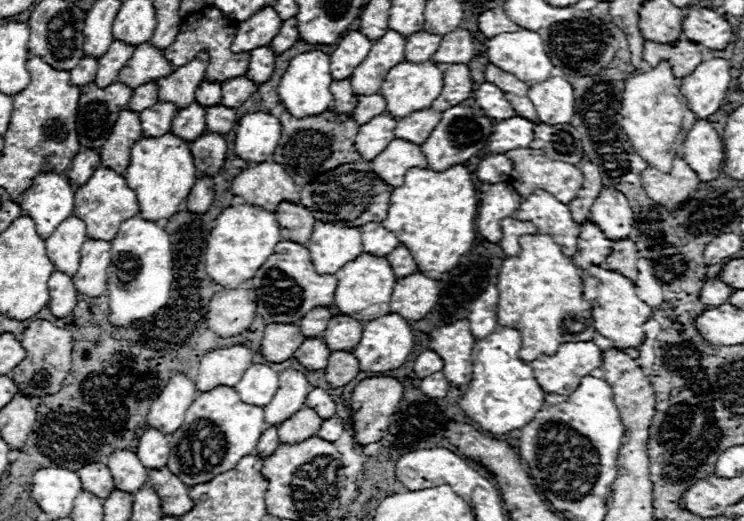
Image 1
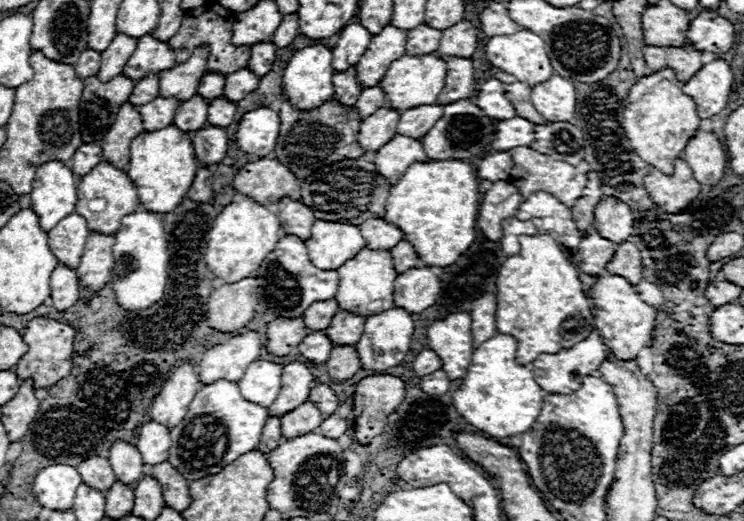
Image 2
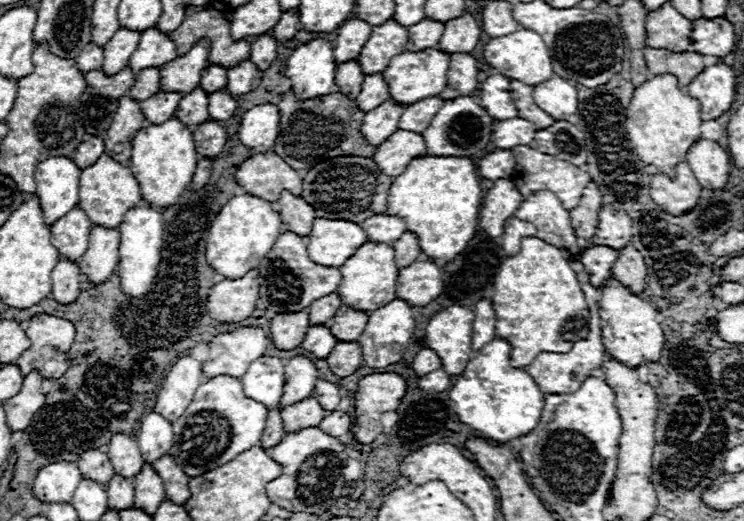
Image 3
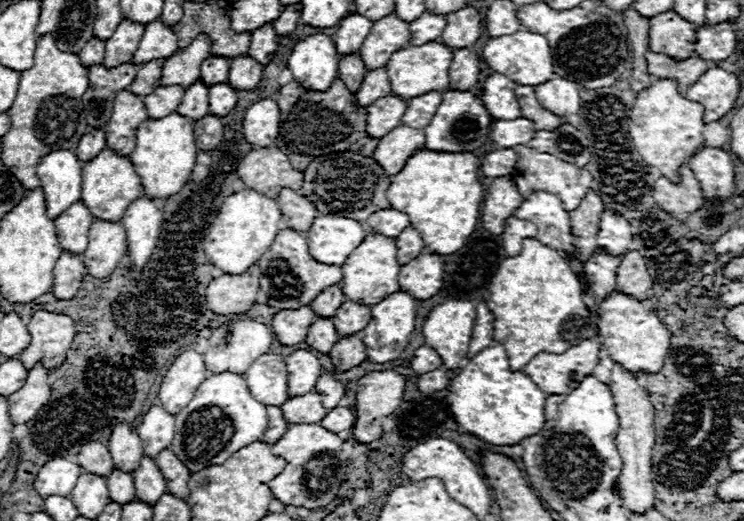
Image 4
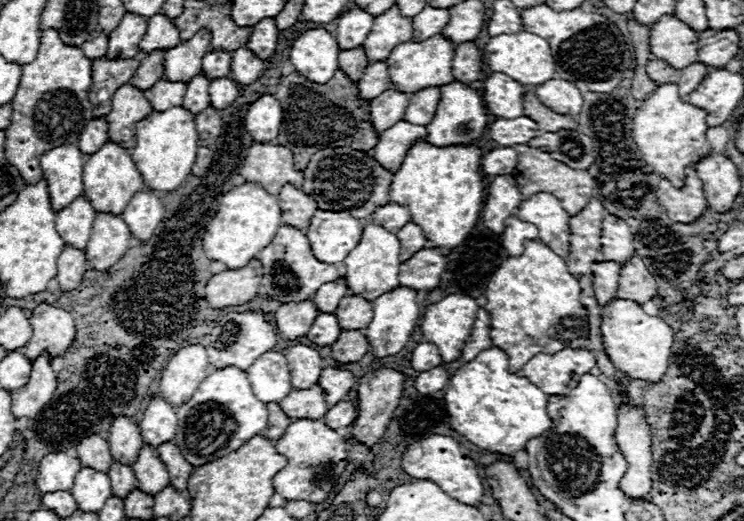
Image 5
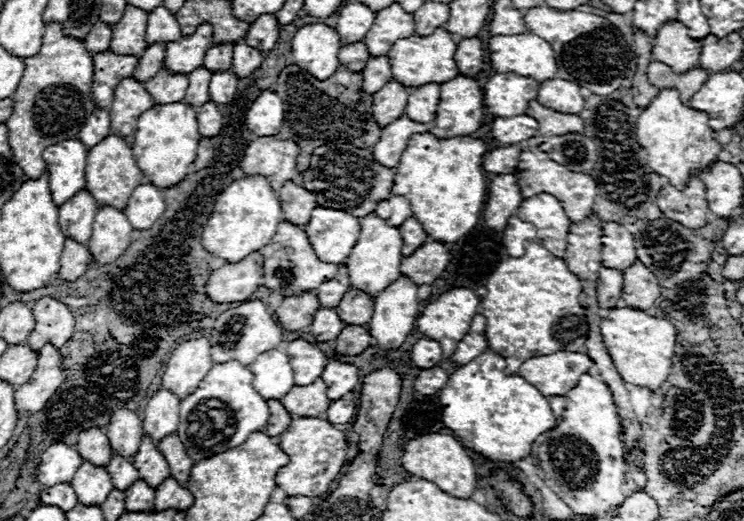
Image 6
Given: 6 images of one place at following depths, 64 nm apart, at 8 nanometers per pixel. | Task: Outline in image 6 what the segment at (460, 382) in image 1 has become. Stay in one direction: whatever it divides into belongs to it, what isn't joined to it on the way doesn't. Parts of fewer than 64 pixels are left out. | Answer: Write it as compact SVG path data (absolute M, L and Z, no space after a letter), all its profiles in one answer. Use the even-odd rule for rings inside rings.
M452 288L424 308L416 326L424 336L436 340L442 354L448 358L468 334L470 322L478 314L478 306L480 298L470 288Z

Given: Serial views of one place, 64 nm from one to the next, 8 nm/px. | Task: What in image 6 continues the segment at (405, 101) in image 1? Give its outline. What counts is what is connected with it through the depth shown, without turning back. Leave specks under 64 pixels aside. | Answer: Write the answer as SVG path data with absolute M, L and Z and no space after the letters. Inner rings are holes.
M438 28L432 36L426 36L426 38L420 38L420 36L402 38L388 52L392 78L406 88L420 88L420 86L432 84L432 82L444 84L458 76L456 64L454 64L454 52L456 52L456 42L454 42L452 34L446 32L444 28Z

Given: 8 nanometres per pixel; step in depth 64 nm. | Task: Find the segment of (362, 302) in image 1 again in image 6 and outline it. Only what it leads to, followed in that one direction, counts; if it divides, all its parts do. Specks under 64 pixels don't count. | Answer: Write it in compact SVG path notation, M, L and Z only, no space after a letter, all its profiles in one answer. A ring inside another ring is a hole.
M374 214L360 218L360 238L352 248L350 256L344 260L344 264L348 266L350 286L370 296L378 296L380 292L384 292L392 282L400 278L400 262L402 262L400 248L402 248L402 240L398 228L384 224L384 220L380 220Z

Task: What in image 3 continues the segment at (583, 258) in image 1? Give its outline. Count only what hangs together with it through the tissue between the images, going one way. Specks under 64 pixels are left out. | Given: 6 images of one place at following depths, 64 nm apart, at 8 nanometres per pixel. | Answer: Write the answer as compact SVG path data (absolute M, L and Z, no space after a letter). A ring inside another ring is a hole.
M598 242L588 244L580 262L584 264L586 272L590 274L592 286L600 288L600 284L604 284L604 280L608 280L612 276L610 270L612 270L612 264L616 262L616 256L618 256L618 252L606 244L598 244Z

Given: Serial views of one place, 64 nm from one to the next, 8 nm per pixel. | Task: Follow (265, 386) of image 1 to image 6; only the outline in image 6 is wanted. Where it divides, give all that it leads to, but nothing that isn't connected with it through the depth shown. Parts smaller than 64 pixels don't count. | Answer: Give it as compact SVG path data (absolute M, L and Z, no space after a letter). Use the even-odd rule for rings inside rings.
M268 350L250 366L254 380L252 386L264 400L280 400L294 386L294 374L290 360L280 350Z

